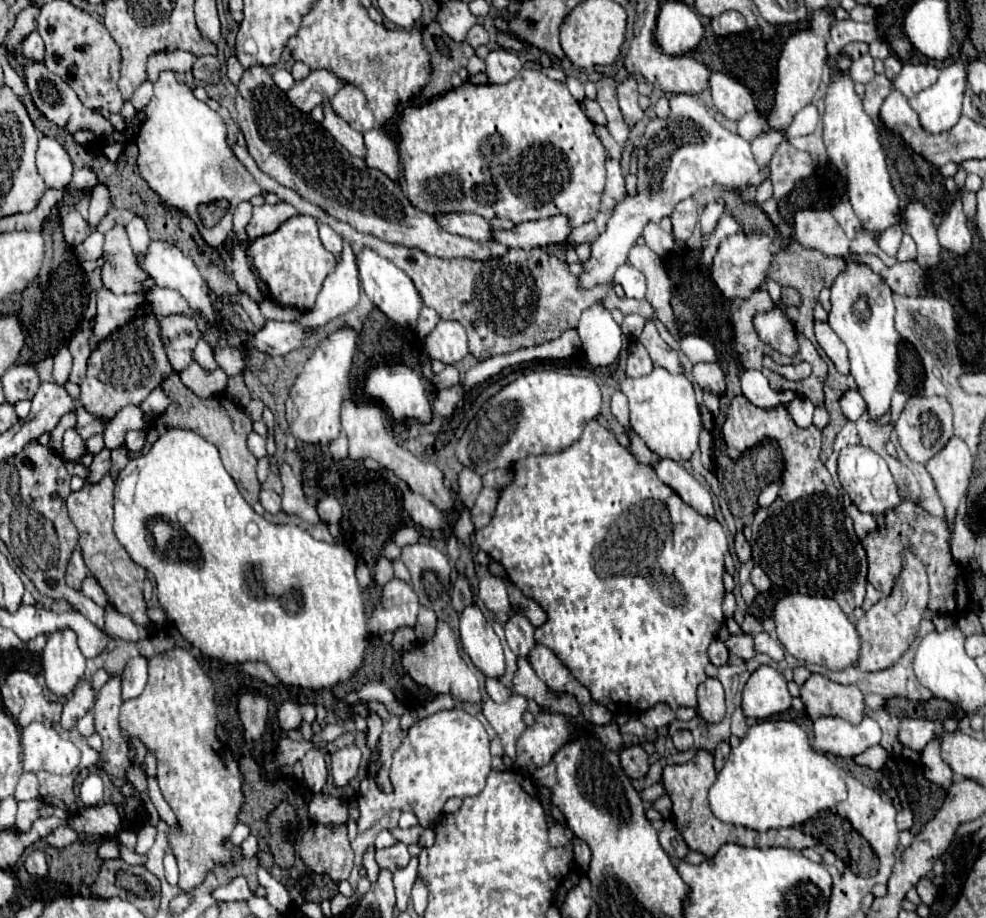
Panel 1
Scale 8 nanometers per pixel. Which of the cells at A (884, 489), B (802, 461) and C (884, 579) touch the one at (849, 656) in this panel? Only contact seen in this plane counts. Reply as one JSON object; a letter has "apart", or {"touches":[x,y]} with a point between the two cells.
{"A":"apart","B":{"touches":[823,596]},"C":"apart"}

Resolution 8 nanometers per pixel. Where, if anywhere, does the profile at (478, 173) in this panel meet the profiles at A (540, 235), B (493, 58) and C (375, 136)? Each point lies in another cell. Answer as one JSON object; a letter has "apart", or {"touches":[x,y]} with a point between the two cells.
{"A":{"touches":[547,217]},"B":{"touches":[505,82]},"C":{"touches":[401,161]}}

